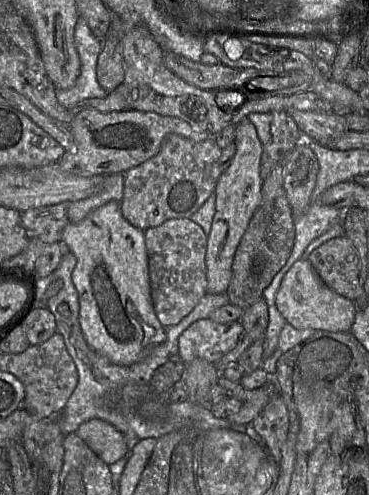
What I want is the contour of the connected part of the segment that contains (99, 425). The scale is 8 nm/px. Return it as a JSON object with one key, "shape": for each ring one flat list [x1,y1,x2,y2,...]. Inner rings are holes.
{"shape":[[102,419,84,422,76,434,108,465,120,460,128,451,122,432]]}

